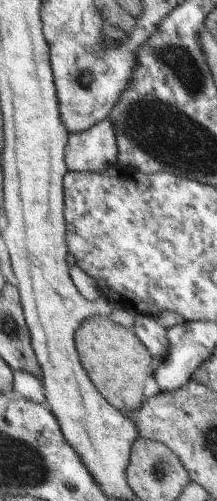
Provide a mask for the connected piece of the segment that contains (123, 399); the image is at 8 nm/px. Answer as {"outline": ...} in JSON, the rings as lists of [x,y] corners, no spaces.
{"outline":[[[93,315],[77,331],[76,341],[82,366],[107,402],[123,414],[139,410],[143,405],[145,382],[155,370],[155,359],[135,330],[113,322],[106,315]]]}

